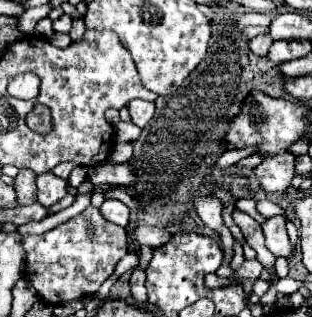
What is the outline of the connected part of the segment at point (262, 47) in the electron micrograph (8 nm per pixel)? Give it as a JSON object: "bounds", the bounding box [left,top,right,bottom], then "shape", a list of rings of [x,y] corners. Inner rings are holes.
{"bounds":[248,34,272,56],"shape":[[[260,34],[260,36],[256,36],[256,38],[252,38],[250,42],[248,42],[248,46],[250,46],[250,50],[256,54],[256,56],[266,56],[266,52],[268,52],[268,48],[272,46],[272,38],[268,38],[268,34]]]}

